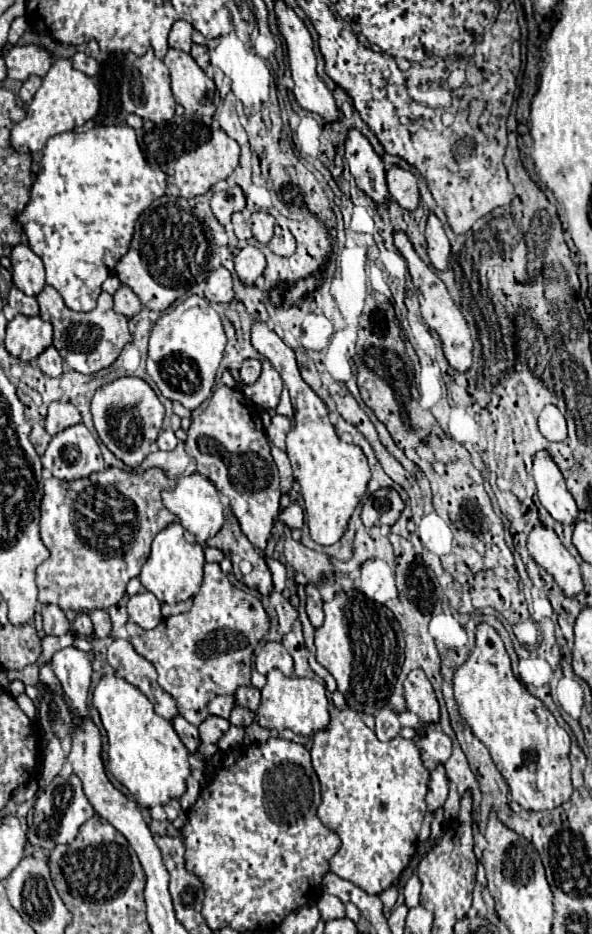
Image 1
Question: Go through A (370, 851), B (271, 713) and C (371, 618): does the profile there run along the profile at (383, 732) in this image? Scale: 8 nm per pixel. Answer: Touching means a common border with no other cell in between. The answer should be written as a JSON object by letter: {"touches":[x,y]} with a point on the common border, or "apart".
{"A":{"touches":[380,739]},"B":"apart","C":{"touches":[380,709]}}

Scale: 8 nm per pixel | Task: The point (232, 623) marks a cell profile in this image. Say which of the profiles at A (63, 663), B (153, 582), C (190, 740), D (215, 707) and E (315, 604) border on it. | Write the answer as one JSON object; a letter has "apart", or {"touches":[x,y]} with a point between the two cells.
{"A":"apart","B":{"touches":[202,580]},"C":{"touches":[187,721]},"D":{"touches":[215,697]},"E":"apart"}

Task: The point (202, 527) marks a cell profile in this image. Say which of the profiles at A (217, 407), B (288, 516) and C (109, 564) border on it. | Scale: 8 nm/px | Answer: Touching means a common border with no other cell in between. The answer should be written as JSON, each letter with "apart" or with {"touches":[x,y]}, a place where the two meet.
{"A":{"touches":[211,482]},"B":"apart","C":{"touches":[166,507]}}

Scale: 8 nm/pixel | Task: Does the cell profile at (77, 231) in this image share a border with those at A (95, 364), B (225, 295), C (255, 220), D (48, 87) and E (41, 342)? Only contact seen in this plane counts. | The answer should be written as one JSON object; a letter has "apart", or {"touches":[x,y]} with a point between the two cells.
{"A":{"touches":[70,307]},"B":"apart","C":"apart","D":{"touches":[55,135]},"E":"apart"}

